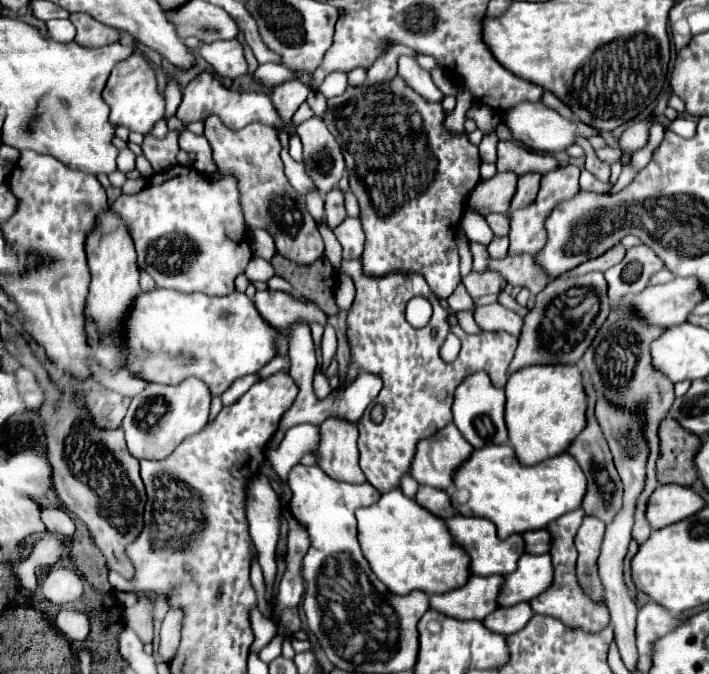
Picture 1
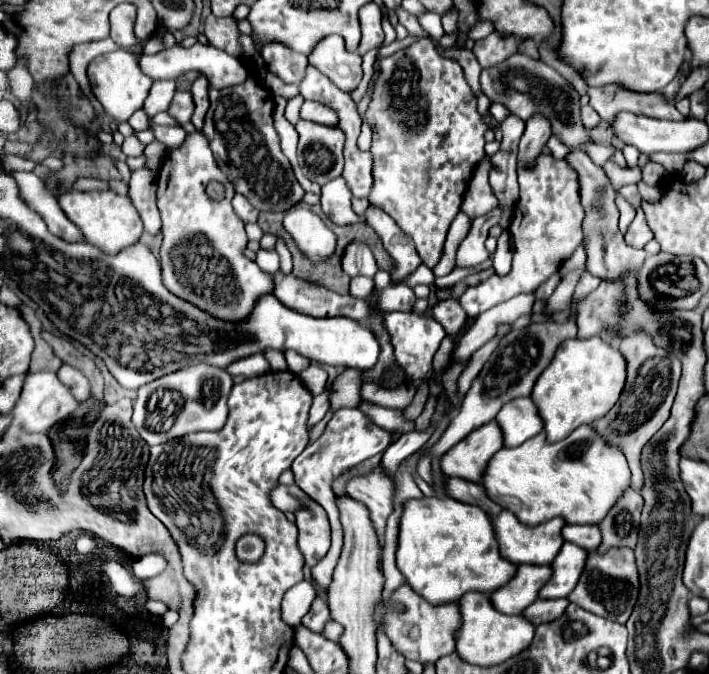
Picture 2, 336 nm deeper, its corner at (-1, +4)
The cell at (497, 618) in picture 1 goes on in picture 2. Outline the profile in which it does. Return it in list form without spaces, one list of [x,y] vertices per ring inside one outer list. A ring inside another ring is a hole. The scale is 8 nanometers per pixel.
[[[536,599],[536,603],[532,603],[530,607],[524,609],[524,617],[532,623],[532,625],[542,625],[550,619],[556,619],[558,615],[562,615],[562,611],[566,609],[568,599]]]

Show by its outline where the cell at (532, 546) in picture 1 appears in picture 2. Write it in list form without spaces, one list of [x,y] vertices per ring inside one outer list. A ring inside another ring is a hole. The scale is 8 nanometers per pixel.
[[[564,525],[562,529],[564,541],[570,541],[586,551],[594,551],[600,545],[600,535],[596,525]]]

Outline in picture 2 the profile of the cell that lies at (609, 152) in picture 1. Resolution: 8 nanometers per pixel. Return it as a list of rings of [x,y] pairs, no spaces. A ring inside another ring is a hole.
[[[642,180],[638,183],[638,191],[644,201],[656,201],[660,197],[660,189],[658,187],[650,187]]]

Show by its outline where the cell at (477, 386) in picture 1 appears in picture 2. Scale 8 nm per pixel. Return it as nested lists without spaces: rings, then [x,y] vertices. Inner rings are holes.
[[[530,397],[512,399],[498,411],[496,423],[502,429],[504,447],[518,447],[542,431],[542,419],[538,419],[536,413]]]

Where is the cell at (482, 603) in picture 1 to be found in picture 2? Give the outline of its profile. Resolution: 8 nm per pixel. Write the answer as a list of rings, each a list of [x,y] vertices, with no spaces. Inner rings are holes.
[[[518,565],[516,575],[500,589],[490,593],[496,611],[506,615],[520,615],[530,603],[536,601],[538,589],[550,579],[550,567]]]

